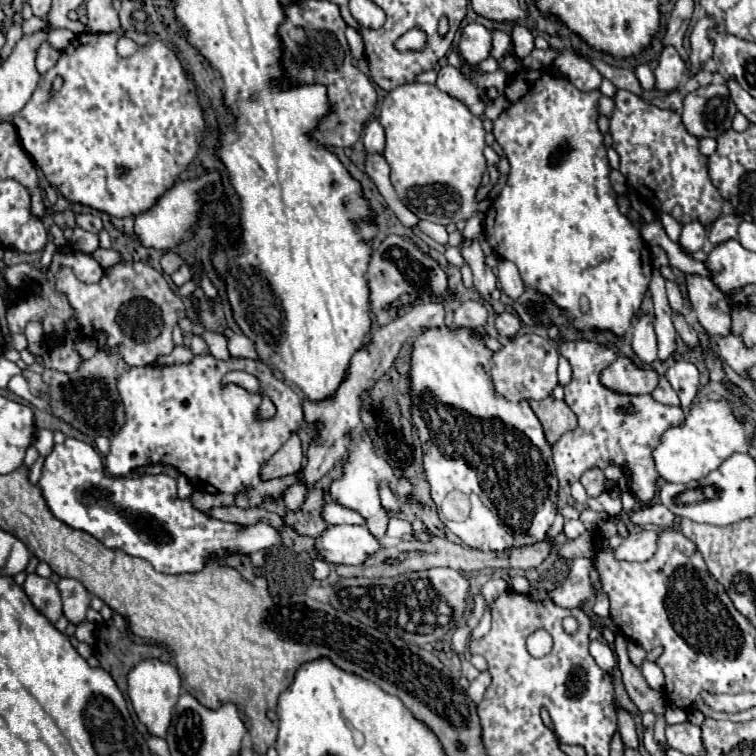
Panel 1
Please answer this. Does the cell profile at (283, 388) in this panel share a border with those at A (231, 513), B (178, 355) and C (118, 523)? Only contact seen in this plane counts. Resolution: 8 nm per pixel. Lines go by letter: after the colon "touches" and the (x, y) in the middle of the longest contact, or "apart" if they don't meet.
A: touches (245, 507)
B: touches (174, 364)
C: touches (112, 474)

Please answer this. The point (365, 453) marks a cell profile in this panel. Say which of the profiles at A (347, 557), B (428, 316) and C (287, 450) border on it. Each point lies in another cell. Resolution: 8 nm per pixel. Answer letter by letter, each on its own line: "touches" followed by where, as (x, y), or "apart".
A: touches (372, 532)
B: touches (347, 453)
C: apart

